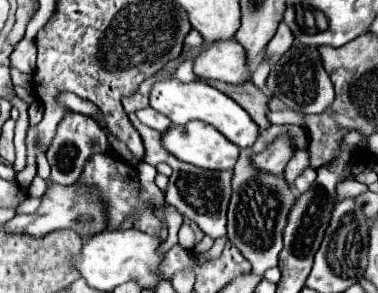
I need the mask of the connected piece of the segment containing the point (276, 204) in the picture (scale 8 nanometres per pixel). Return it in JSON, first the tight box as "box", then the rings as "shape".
{"box":[227,124,307,276],"shape":[[[289,124],[269,126],[265,132],[259,132],[259,138],[251,148],[241,150],[239,160],[233,168],[235,176],[233,176],[233,196],[231,196],[229,214],[227,214],[229,218],[227,236],[229,236],[229,242],[237,246],[241,254],[251,262],[251,272],[255,276],[263,276],[267,268],[277,266],[277,256],[283,248],[283,228],[287,224],[287,214],[295,202],[295,196],[291,194],[283,176],[271,176],[265,172],[257,172],[249,162],[253,154],[265,150],[269,140],[275,140],[279,134],[287,134],[293,140],[307,140],[305,130],[301,126],[289,126]]]}

